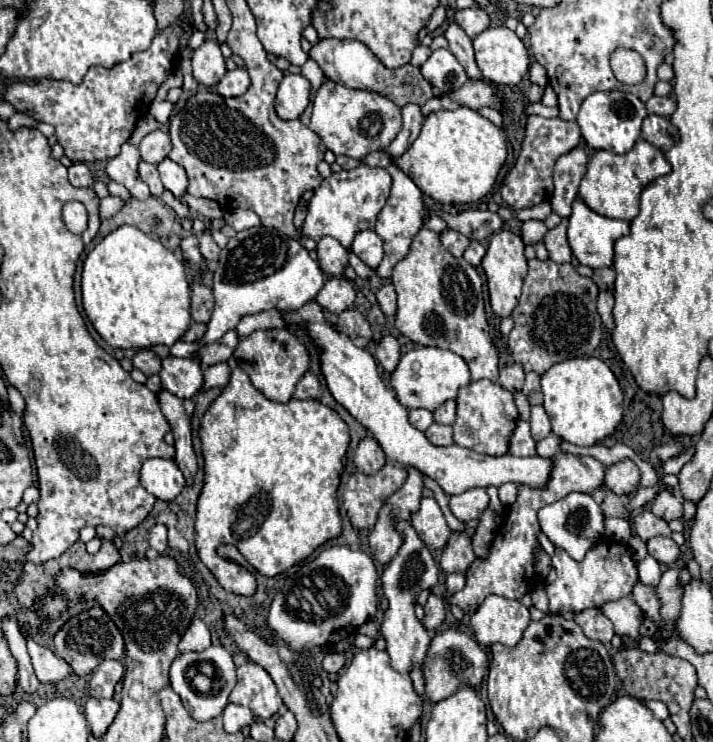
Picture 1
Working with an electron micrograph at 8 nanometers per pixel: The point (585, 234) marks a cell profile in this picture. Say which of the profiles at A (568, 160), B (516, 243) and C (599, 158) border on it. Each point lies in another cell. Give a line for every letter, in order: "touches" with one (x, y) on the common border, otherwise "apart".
A: touches (571, 207)
B: apart
C: touches (601, 214)

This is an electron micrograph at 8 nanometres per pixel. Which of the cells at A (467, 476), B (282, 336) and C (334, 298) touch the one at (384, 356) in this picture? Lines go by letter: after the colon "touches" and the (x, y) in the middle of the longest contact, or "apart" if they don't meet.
A: touches (376, 360)
B: apart
C: apart

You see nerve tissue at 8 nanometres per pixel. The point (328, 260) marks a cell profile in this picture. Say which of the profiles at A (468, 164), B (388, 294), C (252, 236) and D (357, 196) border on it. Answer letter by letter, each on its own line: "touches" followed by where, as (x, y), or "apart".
A: apart
B: apart
C: touches (320, 268)
D: touches (336, 239)

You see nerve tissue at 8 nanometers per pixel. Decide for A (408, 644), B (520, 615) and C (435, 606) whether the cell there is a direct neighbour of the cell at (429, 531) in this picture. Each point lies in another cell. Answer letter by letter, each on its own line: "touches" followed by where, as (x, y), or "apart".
A: touches (419, 537)
B: apart
C: apart

